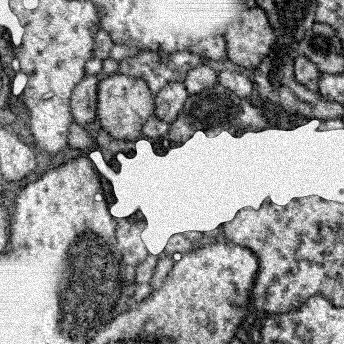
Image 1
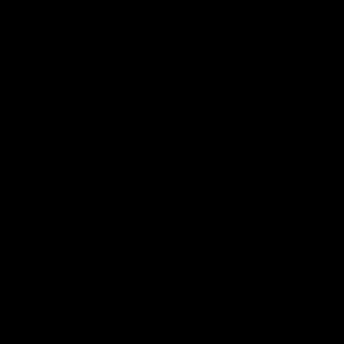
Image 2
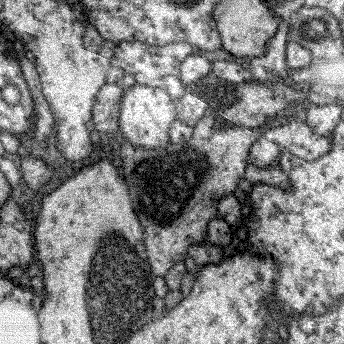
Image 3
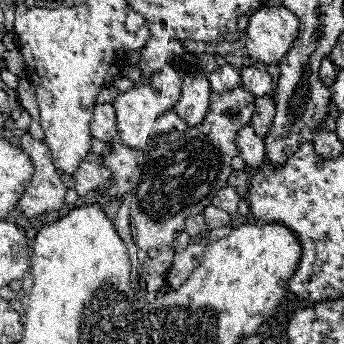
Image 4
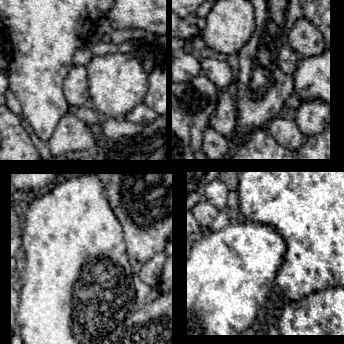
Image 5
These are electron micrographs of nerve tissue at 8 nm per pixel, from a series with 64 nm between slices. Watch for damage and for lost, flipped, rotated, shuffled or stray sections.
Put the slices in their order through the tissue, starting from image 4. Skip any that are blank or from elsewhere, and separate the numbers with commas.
4, 5, 1, 3

